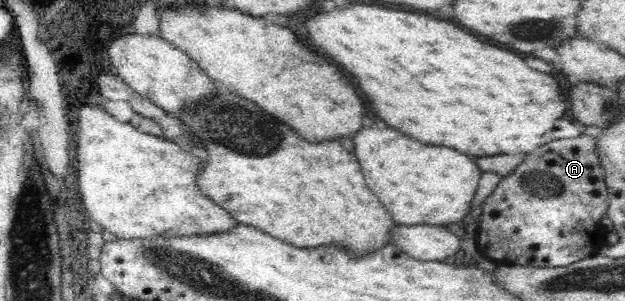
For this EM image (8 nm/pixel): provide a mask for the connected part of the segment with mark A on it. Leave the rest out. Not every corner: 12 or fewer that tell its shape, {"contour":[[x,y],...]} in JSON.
{"contour":[[586,134],[527,154],[485,197],[495,263],[566,267],[604,245]]}

